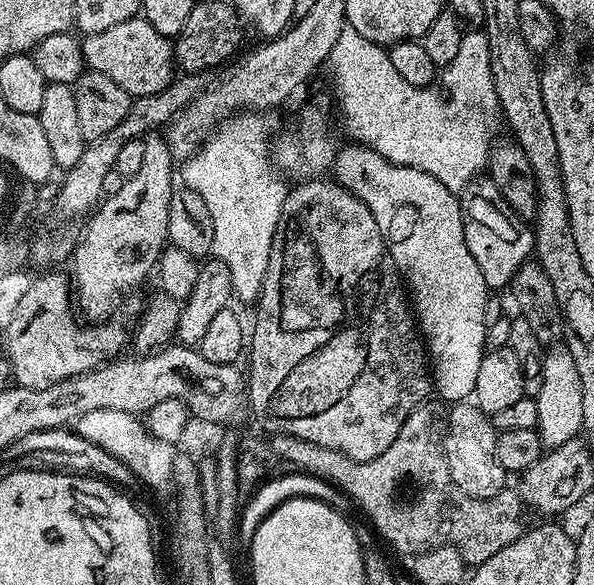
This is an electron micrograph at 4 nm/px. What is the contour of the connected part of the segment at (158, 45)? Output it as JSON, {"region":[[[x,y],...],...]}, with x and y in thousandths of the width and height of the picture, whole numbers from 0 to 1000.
{"region":[[[241,27],[205,34],[205,41],[178,48],[178,55],[146,60],[135,80],[143,115],[172,123],[172,130],[185,130],[185,137],[192,137],[192,144],[222,162],[224,169],[273,157],[293,133],[291,74],[259,55]]]}

